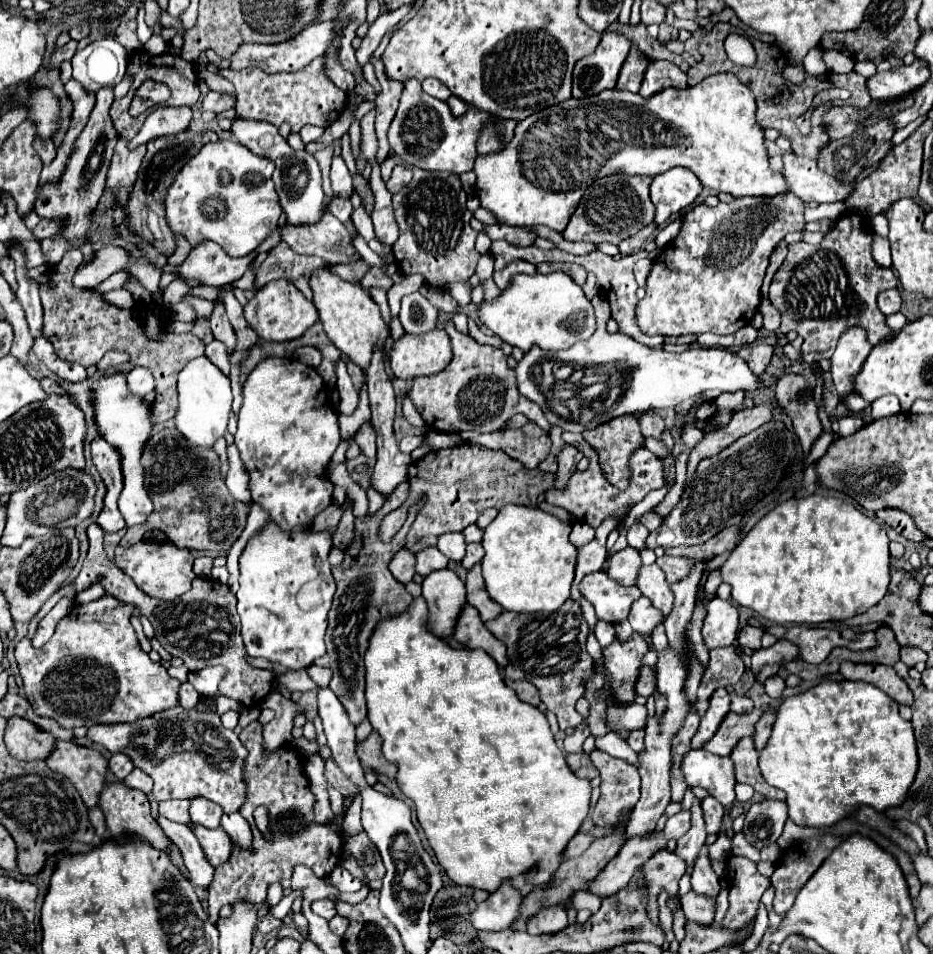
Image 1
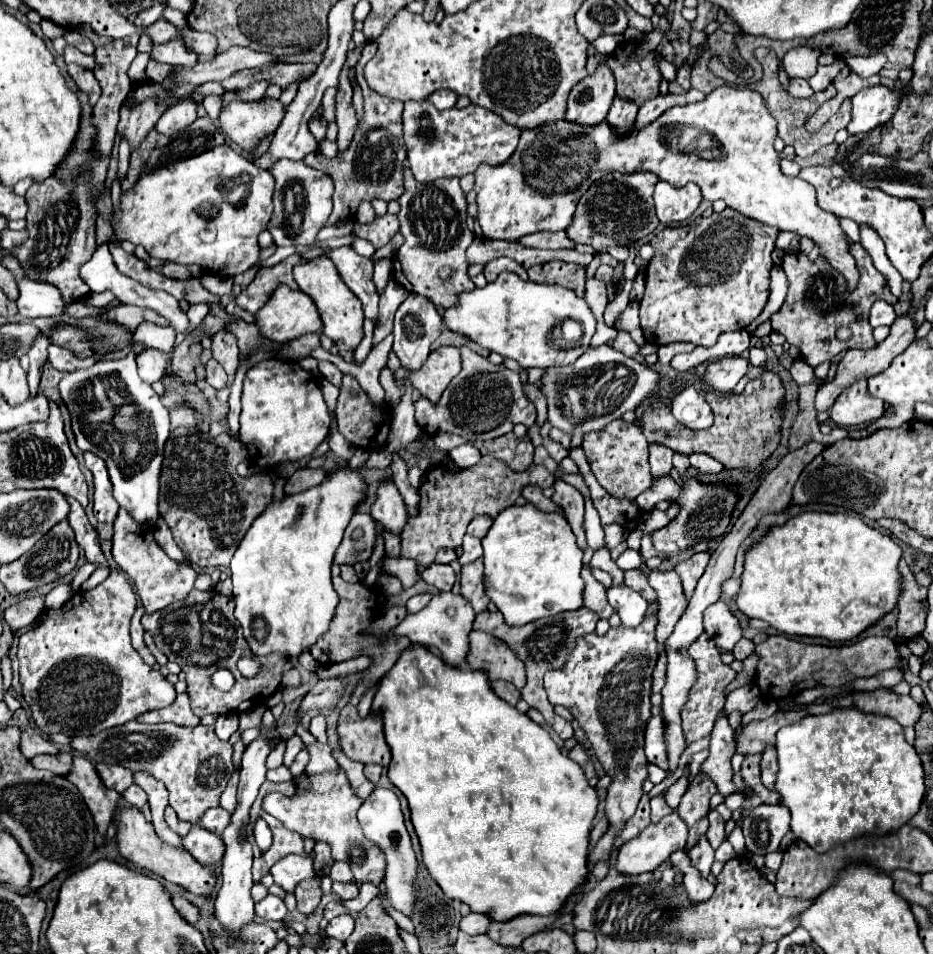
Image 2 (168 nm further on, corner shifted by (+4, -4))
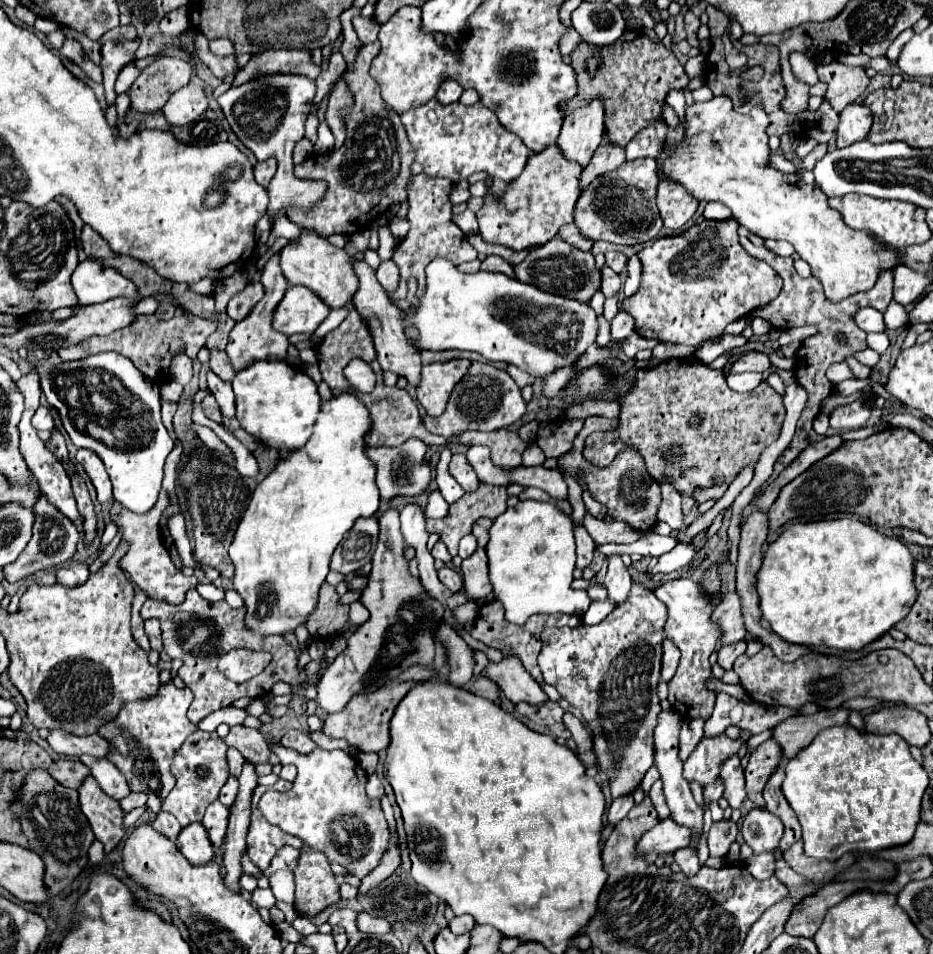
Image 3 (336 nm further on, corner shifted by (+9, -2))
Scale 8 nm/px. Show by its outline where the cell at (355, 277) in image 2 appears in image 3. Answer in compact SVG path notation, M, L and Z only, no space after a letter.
M354 261L354 271L358 275L360 287L358 293L354 295L354 305L356 309L366 315L366 321L370 323L370 331L374 337L374 345L376 345L376 353L378 353L378 363L382 365L384 371L392 371L400 377L406 377L410 385L418 387L420 383L420 353L412 349L412 345L408 343L406 335L404 335L404 325L402 325L402 311L390 303L386 291L382 291L382 285L378 283L374 269L370 269L364 261Z

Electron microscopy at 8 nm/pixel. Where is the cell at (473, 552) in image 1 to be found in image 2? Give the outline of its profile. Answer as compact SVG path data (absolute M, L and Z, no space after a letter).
M465 535L462 543L463 554L459 557L461 565L467 565L475 559L483 556L483 548L481 539L470 535Z

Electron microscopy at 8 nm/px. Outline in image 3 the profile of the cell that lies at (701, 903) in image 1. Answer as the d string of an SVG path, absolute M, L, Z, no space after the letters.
M686 847L686 849L678 849L674 853L674 861L680 865L680 871L684 875L696 875L698 869L700 869L700 863L698 863L698 857L696 857L696 851L692 847Z

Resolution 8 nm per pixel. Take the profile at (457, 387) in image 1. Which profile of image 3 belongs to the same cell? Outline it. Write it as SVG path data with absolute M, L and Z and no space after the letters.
M472 363L468 375L452 391L446 413L440 417L424 417L428 431L444 437L454 437L464 431L496 431L516 423L526 413L526 403L516 381L502 369L490 363Z

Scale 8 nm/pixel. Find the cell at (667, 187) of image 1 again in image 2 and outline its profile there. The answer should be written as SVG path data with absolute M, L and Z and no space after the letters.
M667 181L655 185L655 209L661 223L679 223L685 221L701 203L701 191L697 185L673 187Z

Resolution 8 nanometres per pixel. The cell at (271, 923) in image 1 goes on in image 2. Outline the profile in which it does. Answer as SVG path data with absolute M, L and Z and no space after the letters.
M267 895L263 901L255 903L255 913L261 921L283 921L287 915L287 907L283 899L275 895Z

